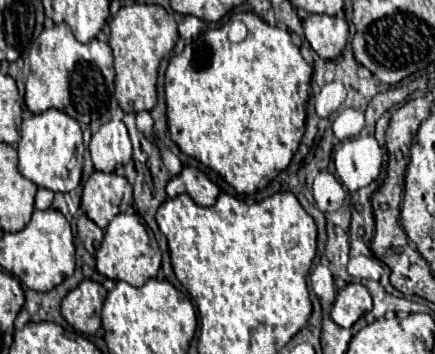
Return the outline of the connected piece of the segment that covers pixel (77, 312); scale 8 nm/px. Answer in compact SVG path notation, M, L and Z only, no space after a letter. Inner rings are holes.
M84 279L62 299L62 315L64 319L80 333L94 335L102 321L100 311L106 299L106 289L90 279Z

